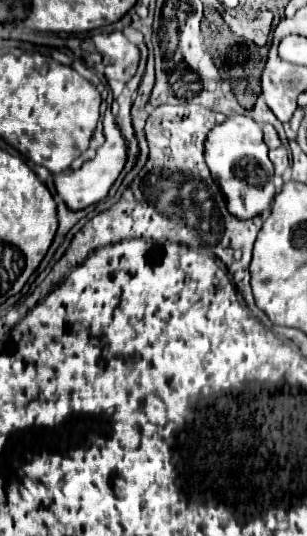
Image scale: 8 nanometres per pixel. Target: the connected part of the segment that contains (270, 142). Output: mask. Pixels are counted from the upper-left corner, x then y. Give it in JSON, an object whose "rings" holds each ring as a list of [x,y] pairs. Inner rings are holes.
{"rings":[[[264,125],[264,141],[266,141],[269,150],[276,149],[282,144],[276,129],[272,125]]]}

